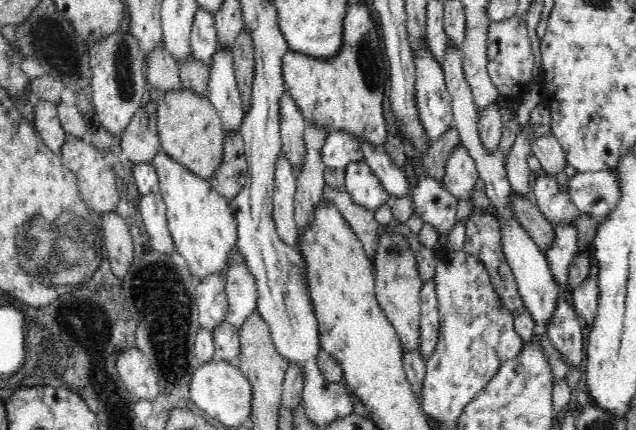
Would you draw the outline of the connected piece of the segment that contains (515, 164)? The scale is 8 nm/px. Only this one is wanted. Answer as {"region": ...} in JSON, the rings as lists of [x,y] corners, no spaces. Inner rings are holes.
{"region":[[[528,123],[516,137],[511,152],[506,158],[506,171],[512,190],[527,197],[531,197],[532,192],[531,178],[529,178],[531,172],[527,167],[527,156],[531,154],[532,146],[529,141],[529,127]]]}

